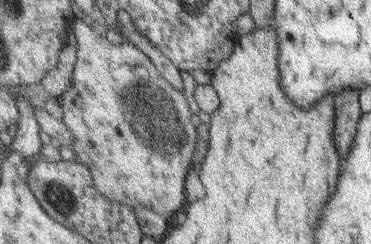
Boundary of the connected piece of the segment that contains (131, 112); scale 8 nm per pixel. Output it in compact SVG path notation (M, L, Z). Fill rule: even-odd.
M83 17L73 21L72 31L77 39L77 58L72 84L60 107L61 120L73 135L69 148L75 154L75 162L91 169L96 187L109 199L127 204L135 211L149 208L169 219L181 207L187 209L187 173L195 169L195 157L199 157L199 145L203 145L203 133L195 125L197 115L187 93L163 77L155 64L129 41L115 45L115 41L96 34Z

